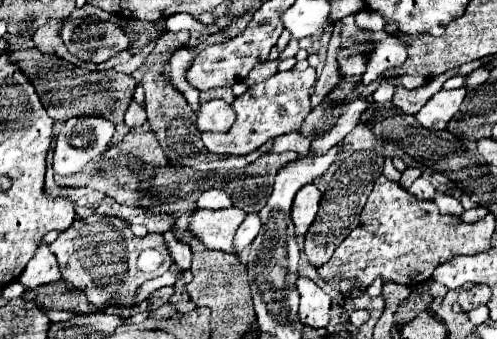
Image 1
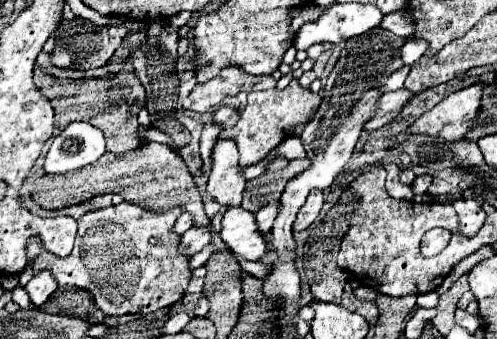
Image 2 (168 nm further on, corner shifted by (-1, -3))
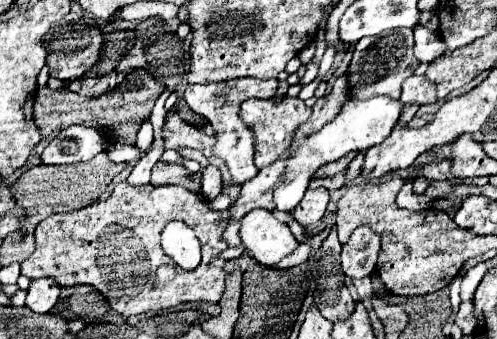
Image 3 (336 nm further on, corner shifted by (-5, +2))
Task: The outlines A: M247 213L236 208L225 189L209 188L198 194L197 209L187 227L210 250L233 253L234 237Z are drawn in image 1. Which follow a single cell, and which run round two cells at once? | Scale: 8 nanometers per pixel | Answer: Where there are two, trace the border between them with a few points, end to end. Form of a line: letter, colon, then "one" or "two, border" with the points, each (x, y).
A: two, border (233, 205), (220, 209), (197, 209)

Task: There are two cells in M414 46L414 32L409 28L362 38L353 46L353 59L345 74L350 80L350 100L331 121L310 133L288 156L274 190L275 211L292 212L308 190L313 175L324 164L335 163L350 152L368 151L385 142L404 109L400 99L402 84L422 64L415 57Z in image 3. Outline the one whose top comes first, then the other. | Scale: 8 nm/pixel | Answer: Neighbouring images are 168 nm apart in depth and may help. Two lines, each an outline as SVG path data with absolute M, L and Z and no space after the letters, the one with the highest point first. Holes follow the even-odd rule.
M409 28L384 31L378 36L359 40L353 46L353 59L345 74L350 80L350 99L367 100L378 95L400 97L402 84L422 64L415 57L414 46L414 32Z
M387 95L372 96L367 100L350 99L345 102L331 121L327 121L321 129L316 129L316 132L310 133L288 156L274 190L275 211L292 212L308 190L313 175L324 164L335 163L350 152L368 151L383 144L394 131L395 122L399 120L403 109L404 104L400 97Z

